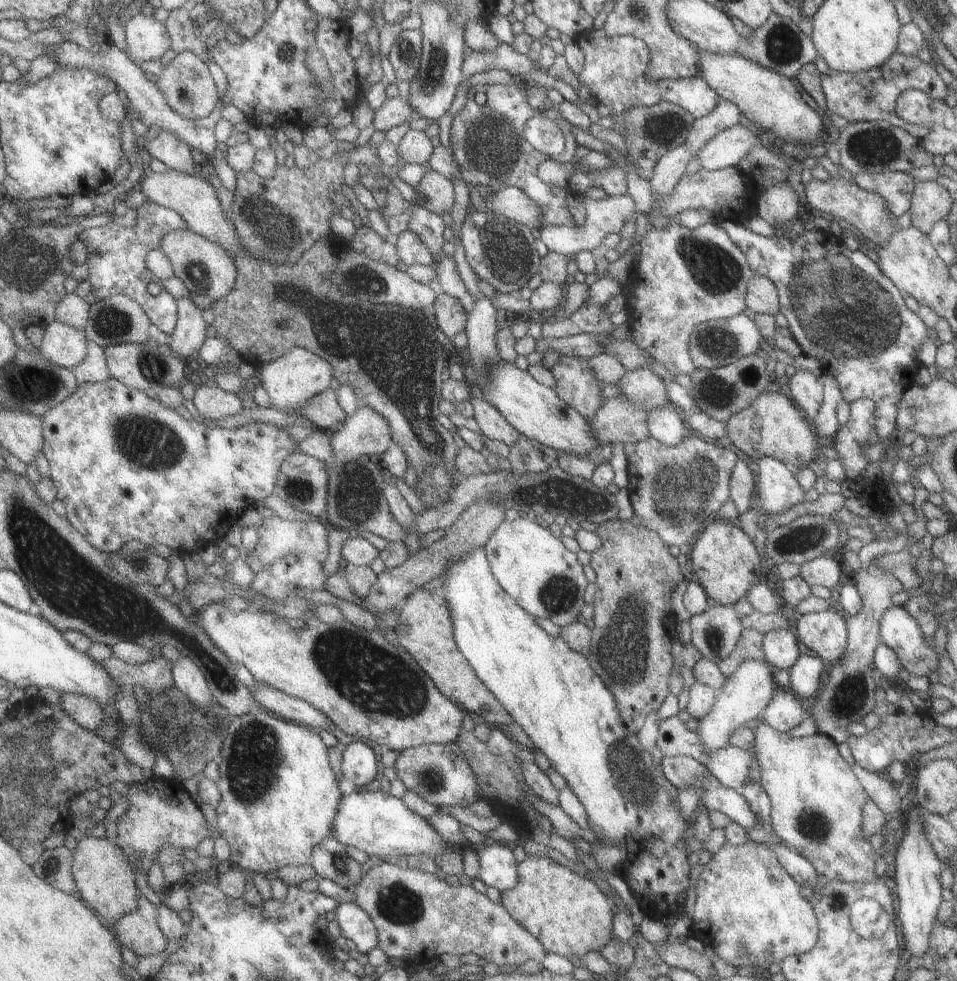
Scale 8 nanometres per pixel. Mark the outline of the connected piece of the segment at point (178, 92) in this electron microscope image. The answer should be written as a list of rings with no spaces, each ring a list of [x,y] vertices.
[[[186,51],[178,54],[162,74],[156,78],[162,92],[167,96],[172,108],[183,117],[189,119],[201,119],[210,116],[220,100],[220,90],[214,80],[214,74],[206,61],[202,60],[194,51]]]

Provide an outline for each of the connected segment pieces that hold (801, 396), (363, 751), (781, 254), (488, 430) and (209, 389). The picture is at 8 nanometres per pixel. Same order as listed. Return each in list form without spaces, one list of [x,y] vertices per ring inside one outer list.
[[[807,369],[797,370],[789,378],[791,400],[794,406],[803,414],[808,422],[818,414],[823,403],[823,384],[819,376],[814,375]]]
[[[354,740],[347,746],[342,769],[345,777],[353,780],[358,787],[366,786],[378,778],[380,760],[369,742]]]
[[[724,219],[718,224],[720,228],[723,228],[730,237],[730,240],[736,244],[740,250],[743,250],[744,256],[747,258],[748,264],[754,272],[754,275],[764,275],[768,277],[775,285],[778,291],[780,312],[787,318],[789,324],[789,330],[791,336],[794,337],[803,348],[804,354],[817,358],[821,362],[821,370],[824,373],[832,375],[840,386],[843,400],[848,402],[854,402],[860,400],[860,398],[870,398],[874,404],[876,404],[876,433],[880,438],[886,441],[892,434],[896,434],[895,418],[897,415],[899,400],[902,393],[911,385],[920,380],[923,377],[923,366],[918,360],[918,352],[920,346],[928,337],[934,337],[933,331],[931,331],[922,321],[921,318],[915,313],[910,311],[904,303],[903,292],[882,272],[882,269],[878,266],[878,263],[871,260],[866,254],[861,251],[850,251],[843,242],[833,235],[832,232],[824,231],[822,229],[815,229],[813,231],[804,231],[799,234],[796,240],[789,239],[786,234],[778,235],[777,237],[765,237],[750,231],[746,228],[745,220],[730,220]]]
[[[475,395],[470,401],[475,412],[473,418],[478,423],[482,434],[509,445],[516,443],[521,438],[522,434],[490,401],[479,395]]]
[[[217,383],[199,387],[194,402],[201,418],[210,420],[220,420],[244,410],[243,398],[220,388]]]

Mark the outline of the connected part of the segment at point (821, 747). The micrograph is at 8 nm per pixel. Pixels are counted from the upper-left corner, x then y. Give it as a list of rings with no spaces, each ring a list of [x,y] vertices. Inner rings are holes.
[[[763,716],[756,718],[756,742],[752,748],[761,772],[761,787],[771,802],[773,832],[783,840],[784,846],[798,851],[816,869],[823,882],[839,880],[862,884],[875,879],[874,863],[880,852],[875,850],[861,831],[863,808],[868,793],[855,777],[852,767],[838,751],[838,744],[829,736],[816,733],[811,736],[792,737],[769,727]]]

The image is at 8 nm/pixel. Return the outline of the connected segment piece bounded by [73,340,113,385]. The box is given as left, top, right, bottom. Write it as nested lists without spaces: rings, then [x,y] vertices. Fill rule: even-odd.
[[[89,340],[89,353],[86,360],[74,370],[81,385],[97,383],[112,378],[106,349],[97,342]]]

